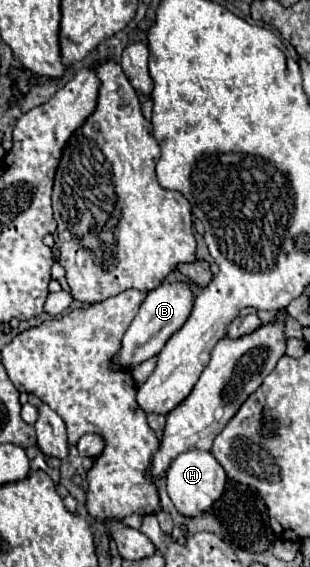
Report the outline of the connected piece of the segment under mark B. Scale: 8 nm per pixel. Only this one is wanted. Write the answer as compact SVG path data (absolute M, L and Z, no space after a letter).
M183 281L161 283L159 289L149 291L147 299L139 307L139 313L135 315L133 323L129 325L129 329L123 337L123 345L121 345L121 351L115 357L115 363L121 369L133 369L135 365L147 361L149 357L159 355L159 351L163 349L167 339L183 327L191 309L193 309L193 291L191 291L189 283L183 283Z

